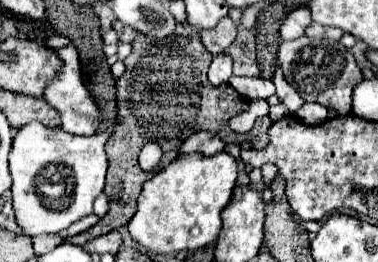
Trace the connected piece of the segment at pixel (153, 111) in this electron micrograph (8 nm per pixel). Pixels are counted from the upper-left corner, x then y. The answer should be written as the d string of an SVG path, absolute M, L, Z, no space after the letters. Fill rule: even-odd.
M179 25L175 35L151 41L145 35L137 35L133 41L133 51L125 59L125 73L117 77L117 125L111 137L105 143L109 169L107 183L103 193L109 197L109 211L105 217L93 225L91 229L67 239L69 243L83 245L89 239L105 235L121 225L127 225L135 215L137 197L143 189L143 183L151 179L157 171L161 171L169 161L177 157L179 143L183 143L189 135L207 129L215 131L225 143L251 143L253 149L263 149L267 145L267 129L271 125L269 117L257 119L255 127L247 133L235 133L229 129L229 119L245 109L245 97L239 95L231 85L211 85L207 79L207 67L211 65L211 53L205 51L199 31L189 25ZM155 141L161 145L163 155L155 169L141 171L137 155L145 143Z

